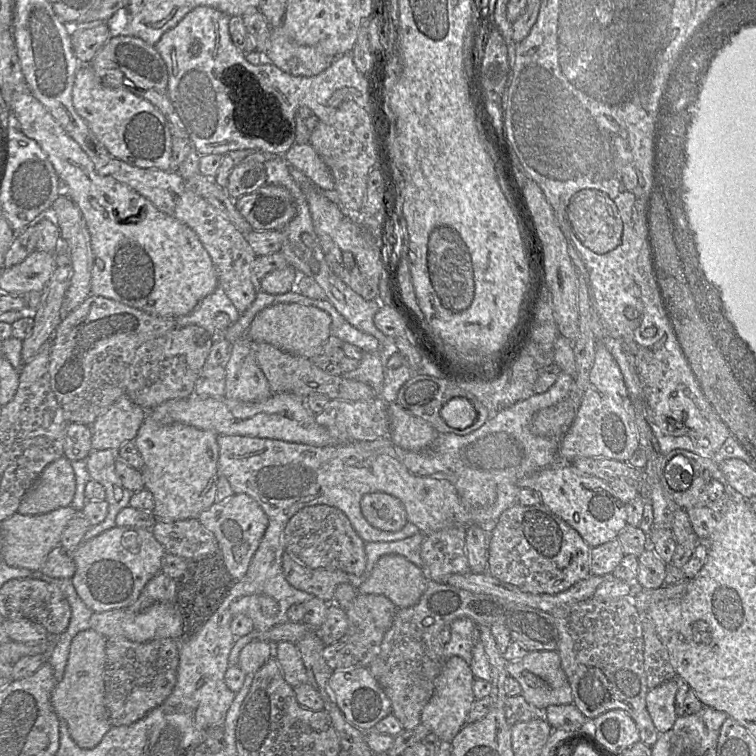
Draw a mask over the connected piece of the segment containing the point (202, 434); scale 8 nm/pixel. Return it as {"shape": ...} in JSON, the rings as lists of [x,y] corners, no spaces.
{"shape":[[[146,415],[133,442],[143,459],[141,473],[143,475],[144,487],[153,495],[153,514],[158,520],[177,521],[198,518],[200,513],[216,502],[219,478],[217,436],[218,434],[213,431],[199,429],[186,424],[163,425]]]}

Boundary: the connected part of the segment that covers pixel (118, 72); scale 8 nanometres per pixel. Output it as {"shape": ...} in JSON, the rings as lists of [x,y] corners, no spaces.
{"shape":[[[135,36],[110,37],[90,63],[84,65],[93,69],[102,85],[127,89],[151,102],[165,117],[172,137],[188,139],[188,133],[169,99],[167,67],[155,46]]]}

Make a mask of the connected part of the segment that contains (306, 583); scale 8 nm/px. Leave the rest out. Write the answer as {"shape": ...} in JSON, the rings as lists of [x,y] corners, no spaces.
{"shape":[[[284,551],[282,568],[286,580],[326,603],[334,602],[334,592],[339,584],[350,583],[349,575],[340,570],[312,569],[304,566]]]}

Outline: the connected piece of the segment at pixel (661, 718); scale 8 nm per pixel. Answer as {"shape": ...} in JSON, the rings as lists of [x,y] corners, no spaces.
{"shape":[[[672,679],[649,689],[646,695],[647,711],[660,734],[670,730],[677,719],[675,712],[677,690],[677,680]]]}

